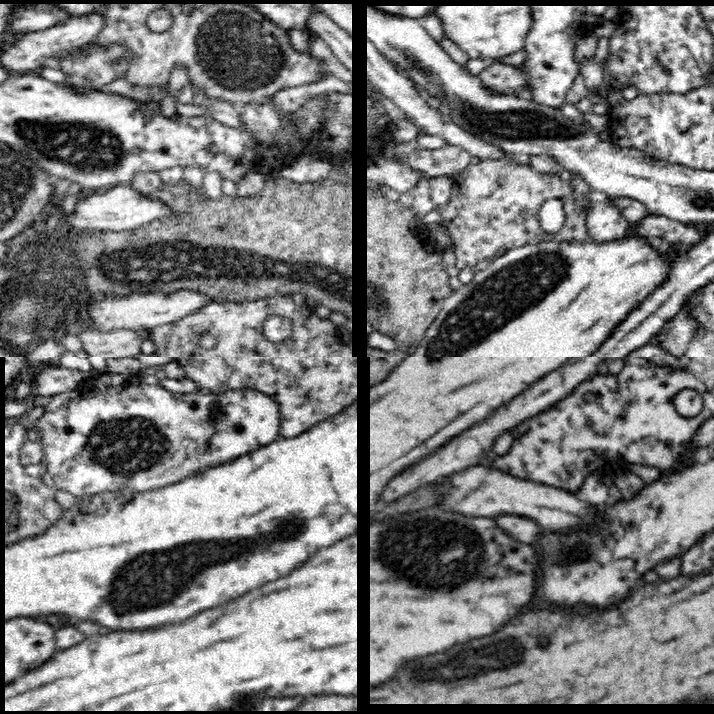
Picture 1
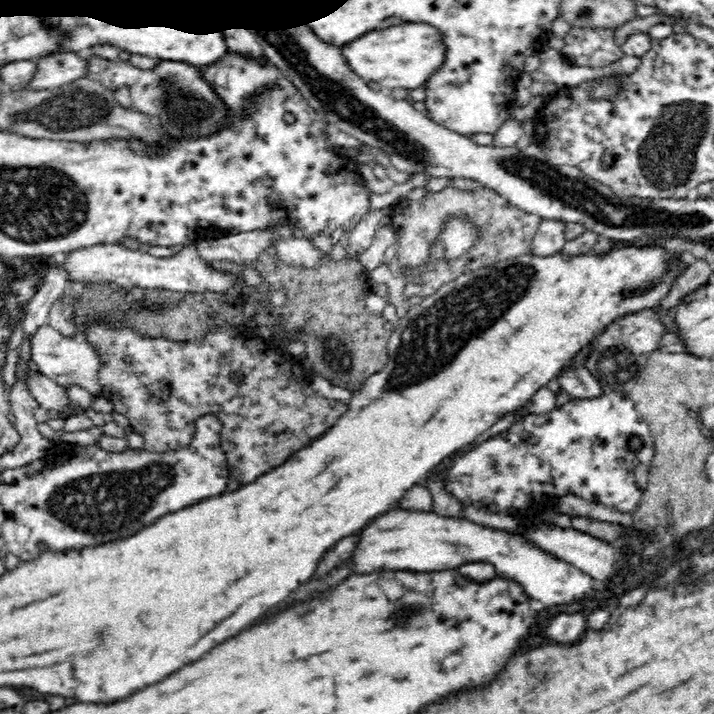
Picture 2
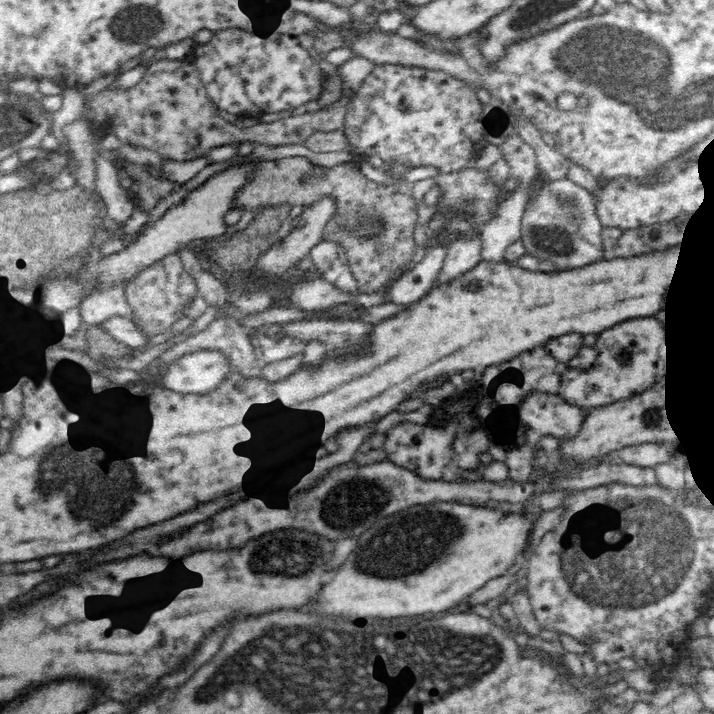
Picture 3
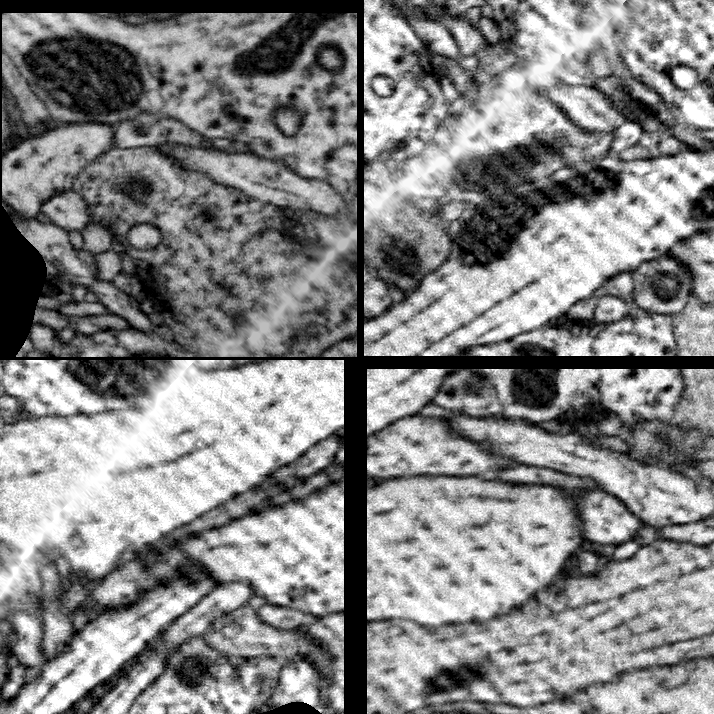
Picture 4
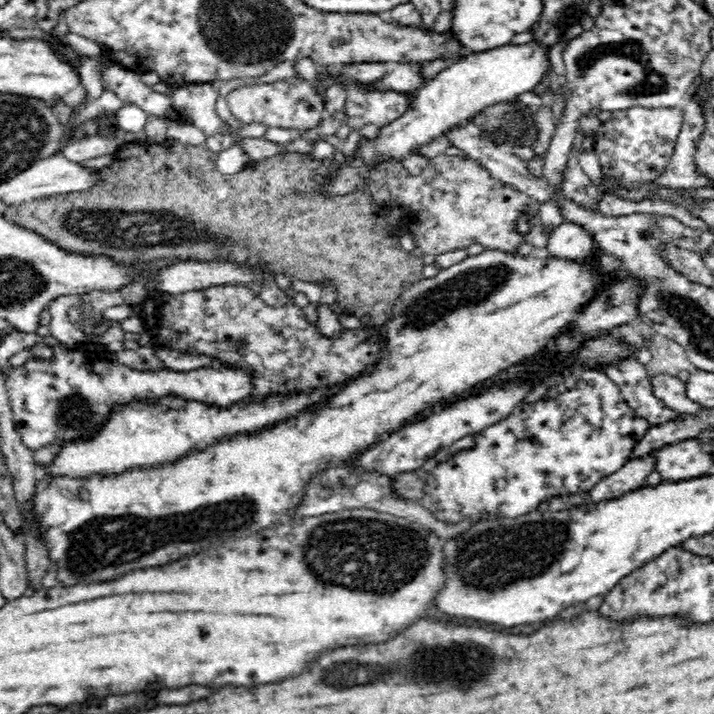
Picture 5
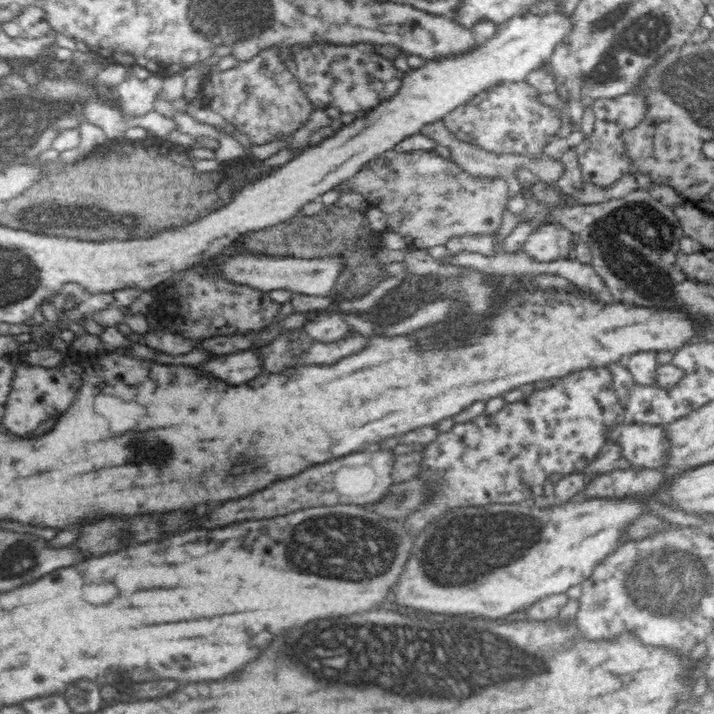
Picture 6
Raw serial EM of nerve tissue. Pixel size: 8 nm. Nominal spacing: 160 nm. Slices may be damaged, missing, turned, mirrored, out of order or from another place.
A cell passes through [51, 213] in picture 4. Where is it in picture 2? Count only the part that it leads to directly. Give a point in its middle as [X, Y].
[65, 360]

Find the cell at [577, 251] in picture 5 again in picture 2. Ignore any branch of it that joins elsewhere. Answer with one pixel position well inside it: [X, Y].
[551, 237]

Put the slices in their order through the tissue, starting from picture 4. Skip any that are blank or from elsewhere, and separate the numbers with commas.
4, 2, 1, 5, 6, 3

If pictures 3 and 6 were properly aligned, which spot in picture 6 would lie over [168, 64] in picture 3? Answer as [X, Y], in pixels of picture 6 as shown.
[262, 49]

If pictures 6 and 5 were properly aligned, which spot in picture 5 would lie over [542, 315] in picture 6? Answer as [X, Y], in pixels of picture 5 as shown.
[560, 327]

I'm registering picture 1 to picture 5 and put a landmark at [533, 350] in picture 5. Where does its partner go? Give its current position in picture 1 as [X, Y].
[575, 353]

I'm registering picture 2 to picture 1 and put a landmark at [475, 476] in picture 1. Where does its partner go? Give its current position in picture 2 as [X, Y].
[427, 526]

